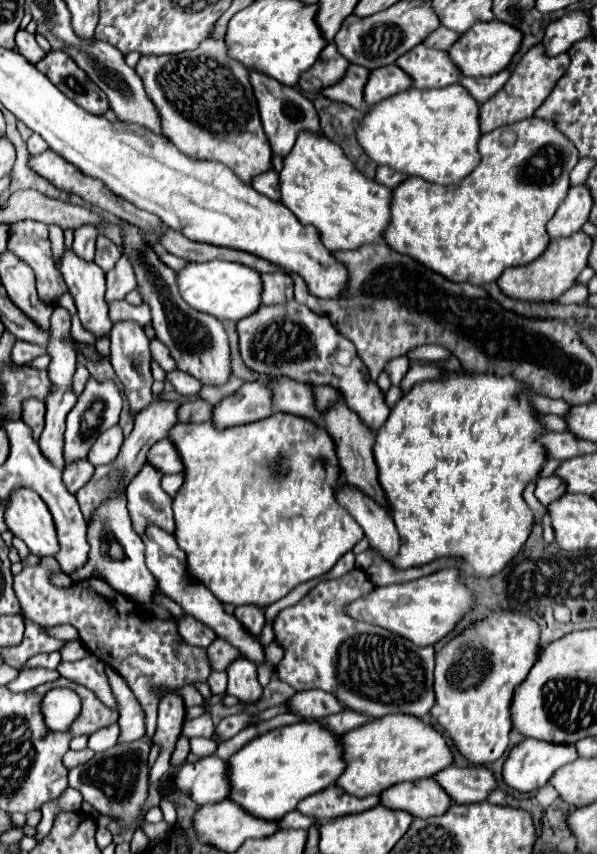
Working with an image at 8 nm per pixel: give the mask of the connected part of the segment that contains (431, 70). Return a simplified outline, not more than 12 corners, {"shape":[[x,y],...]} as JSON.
{"shape":[[414,47],[396,61],[416,89],[458,83],[448,51]]}

